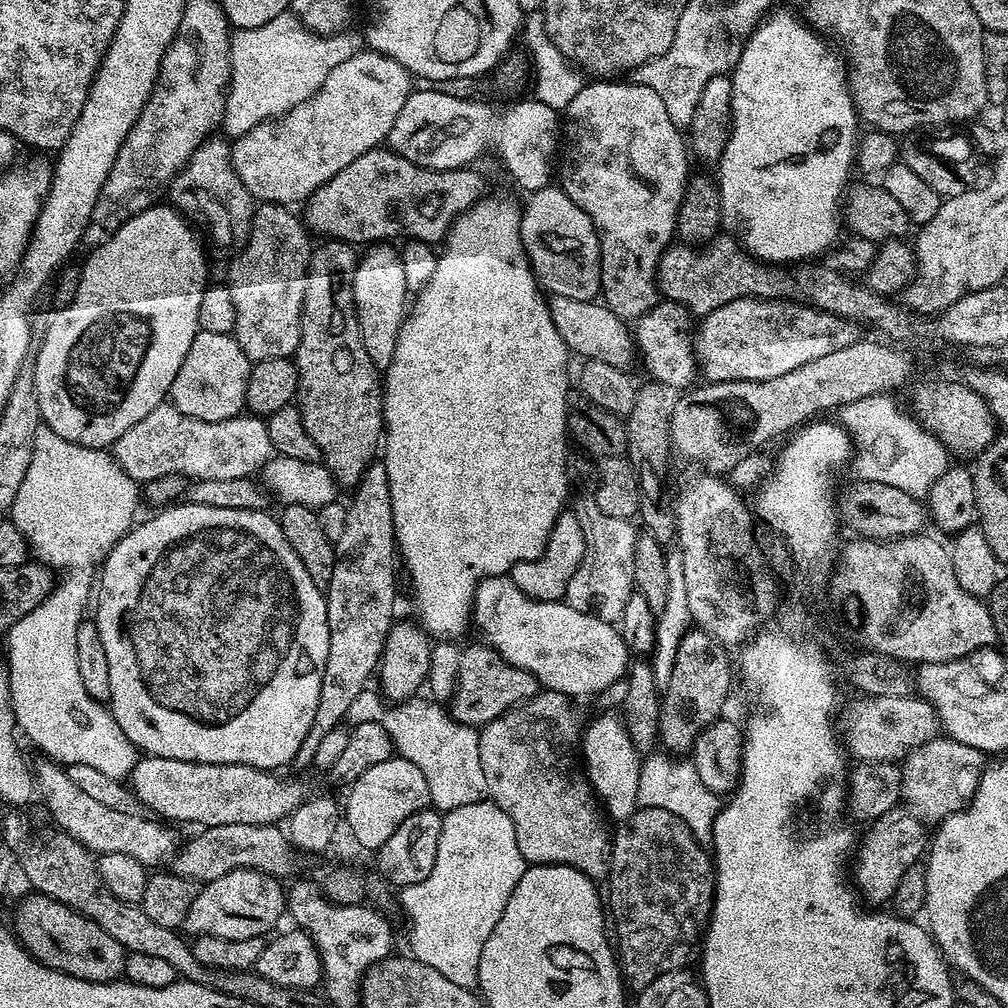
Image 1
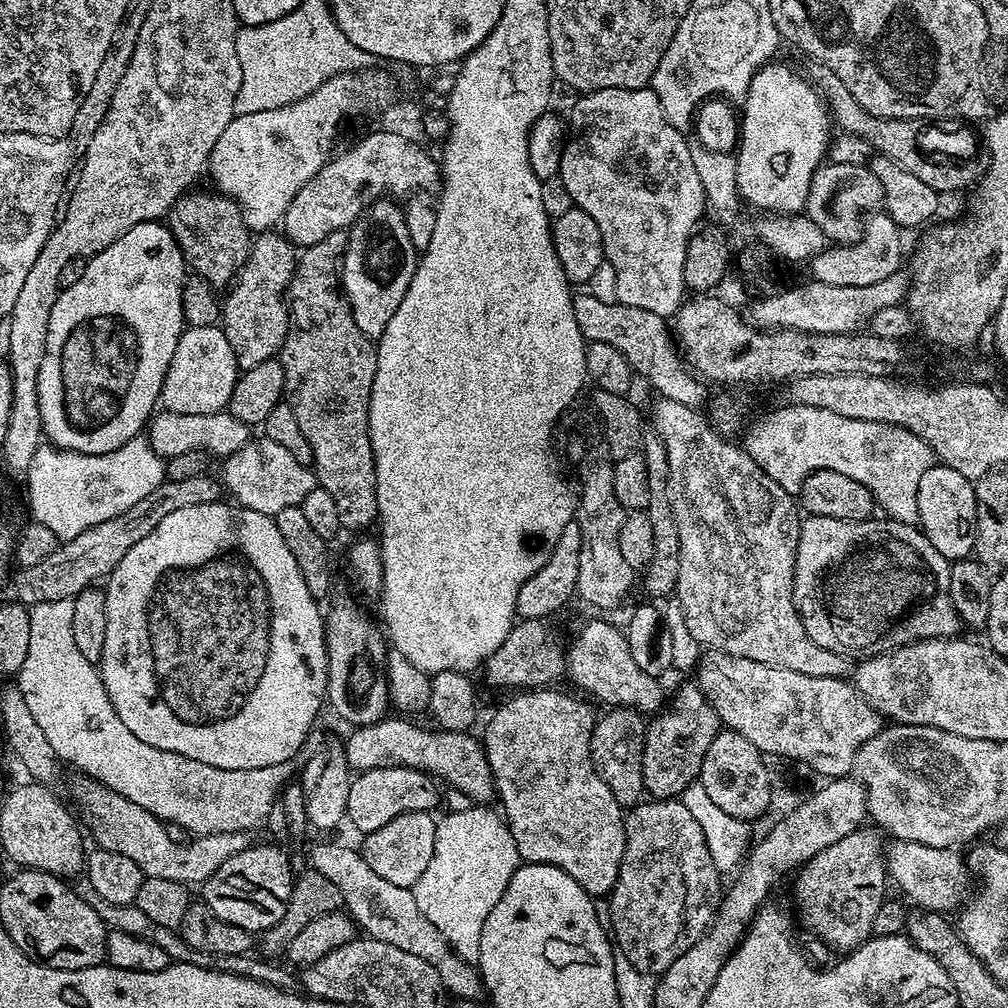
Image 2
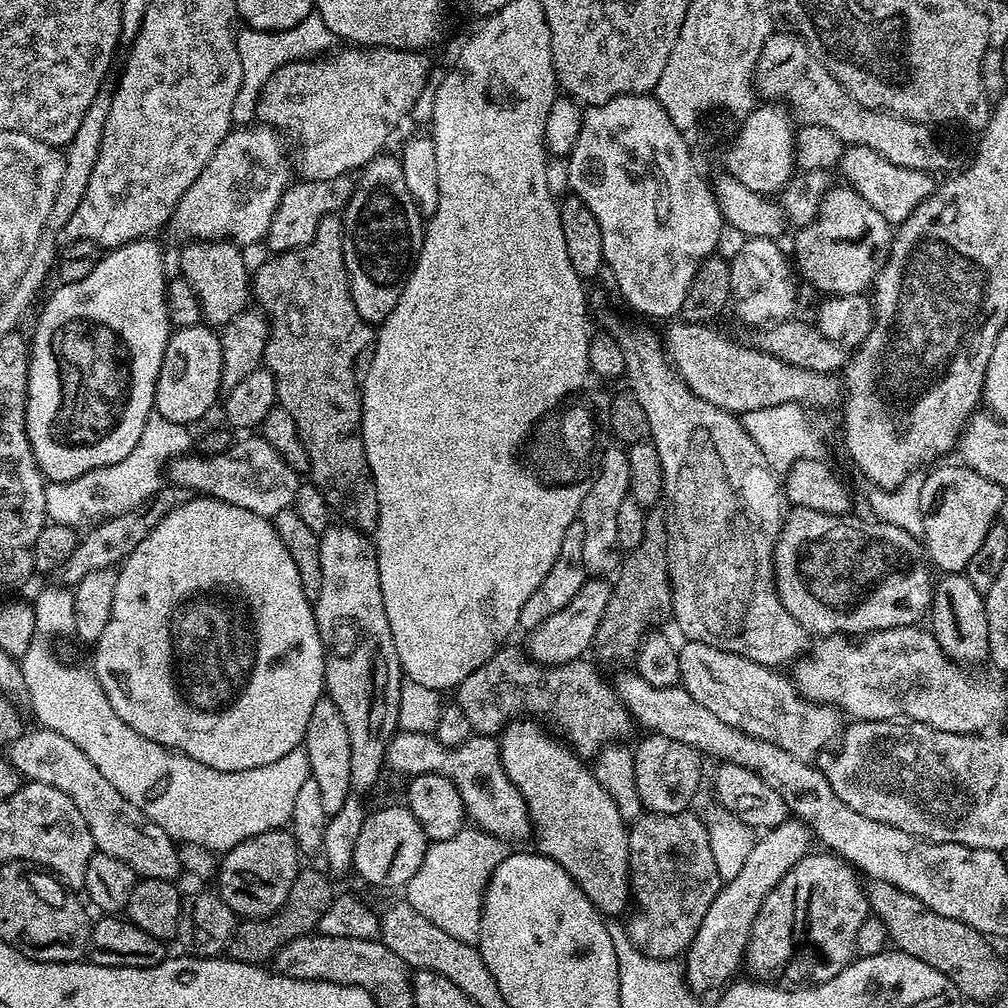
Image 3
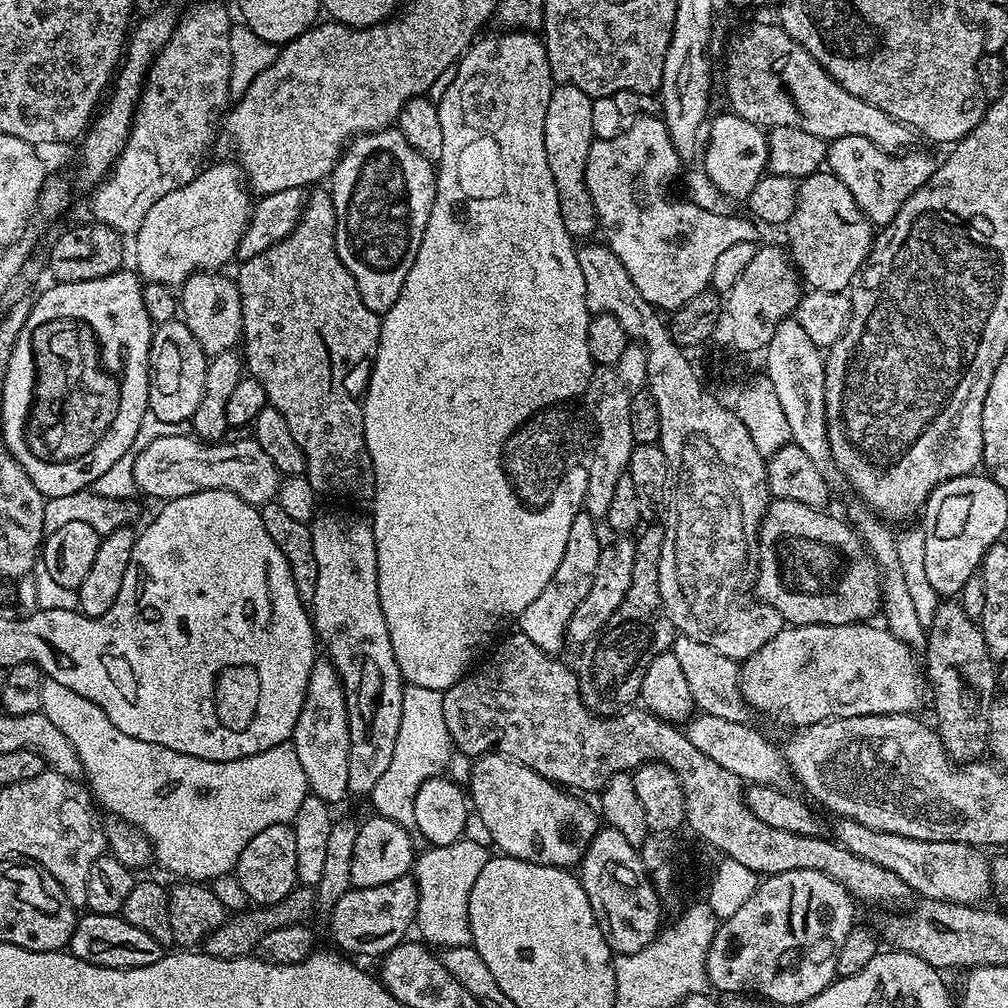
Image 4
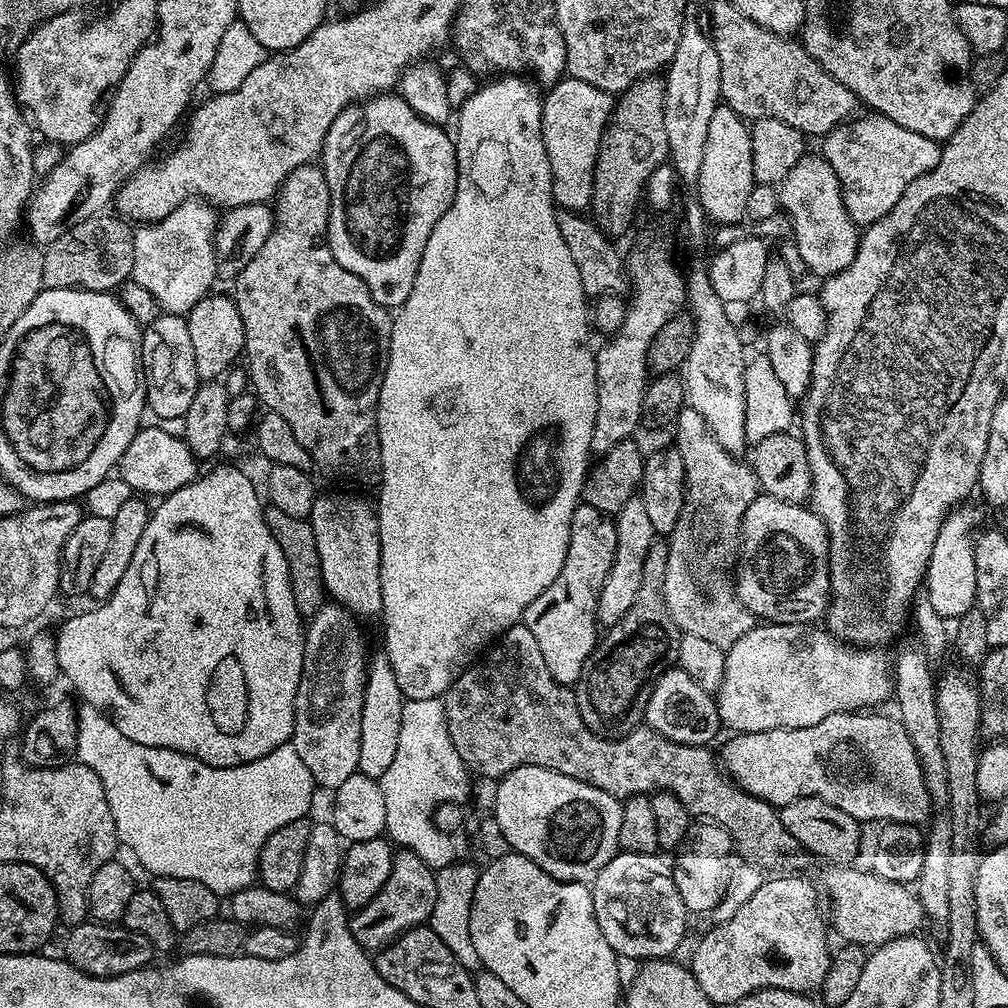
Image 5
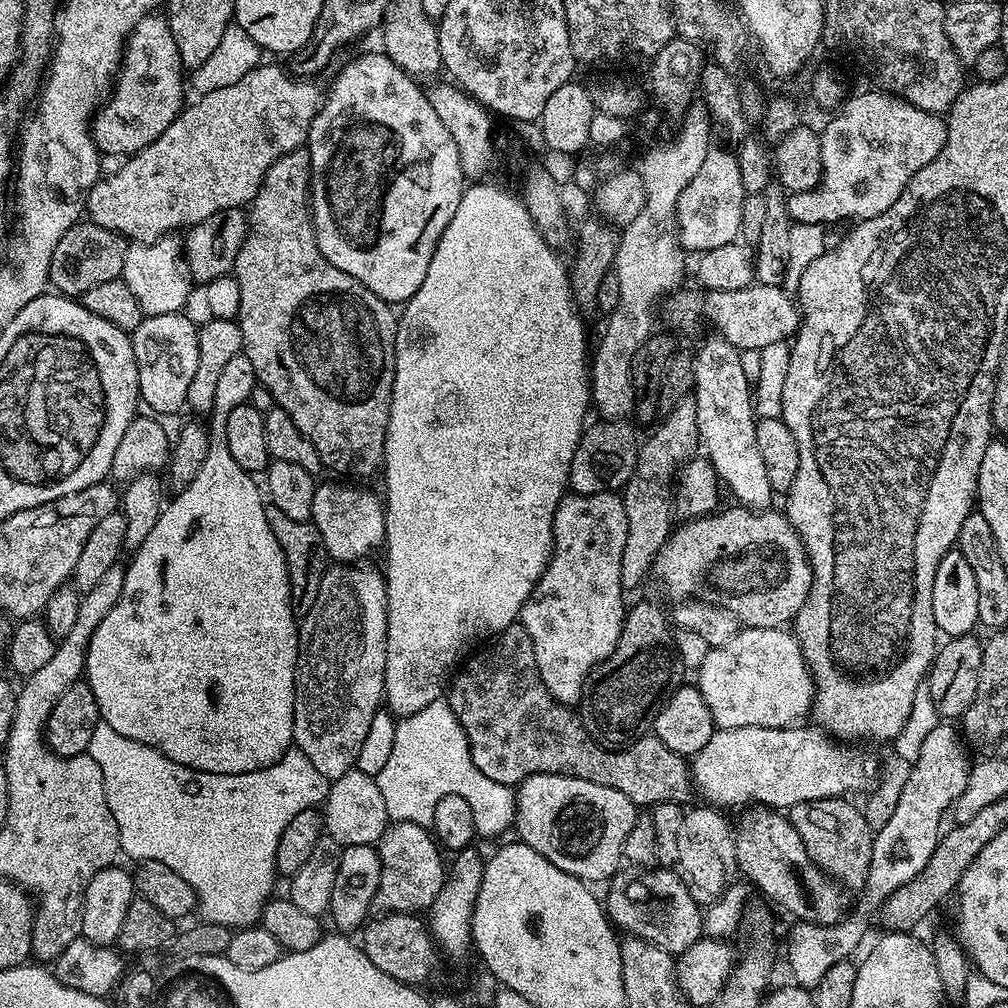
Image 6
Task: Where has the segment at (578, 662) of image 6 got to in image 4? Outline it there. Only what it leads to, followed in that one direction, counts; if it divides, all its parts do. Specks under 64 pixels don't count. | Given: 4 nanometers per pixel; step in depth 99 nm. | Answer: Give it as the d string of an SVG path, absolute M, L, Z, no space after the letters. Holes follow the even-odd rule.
M581 510L574 518L574 526L570 526L570 542L566 542L566 554L562 554L562 562L558 562L558 570L554 570L554 578L546 582L546 590L522 610L518 618L519 631L524 633L530 642L537 644L543 652L559 653L559 648L566 644L568 623L574 610L578 610L578 602L586 598L590 586L594 586L594 570L598 567L598 558L602 547L600 532L596 529L597 517L589 516Z

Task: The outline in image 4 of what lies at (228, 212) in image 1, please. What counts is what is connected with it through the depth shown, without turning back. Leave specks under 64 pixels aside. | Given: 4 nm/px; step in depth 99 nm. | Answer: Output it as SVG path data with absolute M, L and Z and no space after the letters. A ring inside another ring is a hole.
M223 271L196 272L185 280L178 292L178 308L182 313L184 325L198 338L198 346L209 358L231 352L241 343L244 327L242 326L242 298L231 275L223 276Z

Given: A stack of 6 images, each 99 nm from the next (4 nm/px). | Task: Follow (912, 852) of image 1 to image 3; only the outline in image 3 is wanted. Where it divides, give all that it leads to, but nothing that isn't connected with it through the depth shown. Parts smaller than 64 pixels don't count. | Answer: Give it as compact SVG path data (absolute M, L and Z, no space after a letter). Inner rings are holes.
M827 850L819 851L803 856L766 894L742 961L751 979L776 982L792 967L808 968L811 979L819 982L834 978L852 963L858 929L870 915L868 894L865 885L856 881L858 873L847 860Z

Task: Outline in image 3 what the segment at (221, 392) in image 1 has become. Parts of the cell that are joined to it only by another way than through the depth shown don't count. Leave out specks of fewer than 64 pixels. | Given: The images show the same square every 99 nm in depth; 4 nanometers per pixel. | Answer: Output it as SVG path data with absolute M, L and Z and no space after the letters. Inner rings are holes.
M203 323L195 324L189 328L177 328L169 335L166 350L162 354L162 366L158 370L156 383L156 403L154 411L162 414L175 424L195 425L195 420L200 420L212 407L217 407L218 397L221 395L220 375L222 374L222 346L219 335L211 327Z

